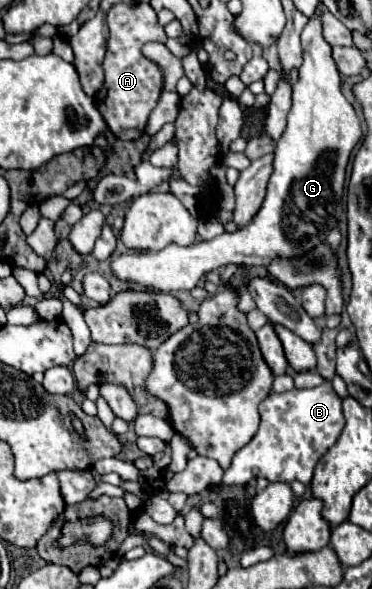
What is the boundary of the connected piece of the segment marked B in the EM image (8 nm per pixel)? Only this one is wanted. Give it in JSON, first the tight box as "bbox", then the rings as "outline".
{"bbox":[223,382,345,486],"outline":[[[331,382],[315,386],[315,388],[307,388],[307,390],[289,390],[283,394],[269,394],[261,406],[261,424],[257,434],[253,436],[253,440],[243,446],[241,450],[237,450],[237,454],[233,456],[231,466],[225,470],[223,474],[223,484],[237,484],[237,486],[245,486],[251,478],[257,476],[265,476],[269,482],[293,482],[299,480],[303,484],[309,484],[313,478],[313,468],[315,462],[337,442],[345,420],[341,420],[341,398],[335,394]]]}

